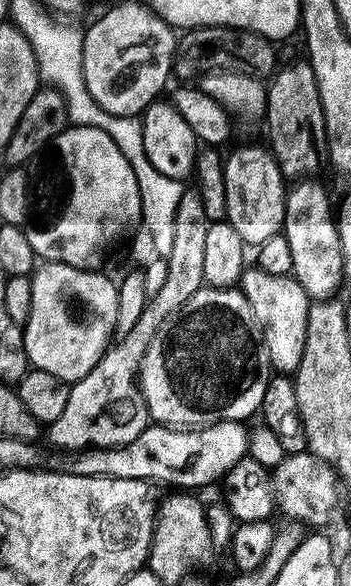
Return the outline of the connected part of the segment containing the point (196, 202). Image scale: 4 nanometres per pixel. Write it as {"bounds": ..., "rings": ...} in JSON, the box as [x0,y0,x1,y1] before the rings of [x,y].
{"bounds":[45,193,209,452],"rings":[[[184,193],[179,201],[177,216],[173,228],[173,252],[171,257],[166,259],[167,275],[163,278],[163,283],[159,286],[159,292],[155,300],[141,312],[140,318],[134,324],[132,331],[123,336],[118,343],[119,346],[112,345],[106,354],[99,359],[95,365],[80,382],[74,383],[69,392],[69,404],[65,404],[65,412],[57,416],[55,422],[50,423],[45,430],[45,438],[52,442],[59,450],[77,450],[76,452],[86,452],[92,448],[116,448],[127,446],[131,441],[137,440],[144,429],[149,425],[149,415],[147,413],[147,401],[143,399],[143,391],[140,390],[137,377],[139,375],[139,365],[143,362],[143,356],[149,344],[160,333],[163,321],[172,314],[178,315],[186,304],[198,290],[204,289],[205,283],[205,232],[209,225],[209,220],[205,216],[202,197],[198,193]]]}

